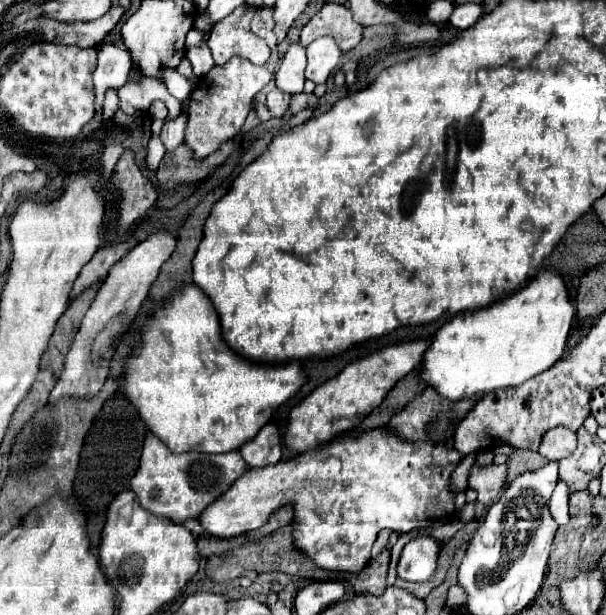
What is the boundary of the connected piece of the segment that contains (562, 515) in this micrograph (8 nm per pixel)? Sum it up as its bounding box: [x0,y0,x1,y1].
[549,480,569,524]

